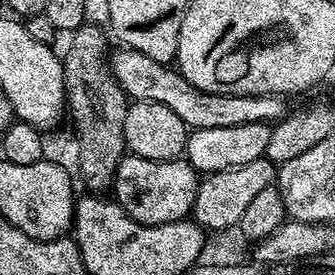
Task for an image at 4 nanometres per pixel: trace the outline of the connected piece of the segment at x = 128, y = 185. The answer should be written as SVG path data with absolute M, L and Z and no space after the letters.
M125 155L116 168L114 197L124 212L138 223L169 225L185 220L191 214L200 183L201 178L187 160L155 161Z

